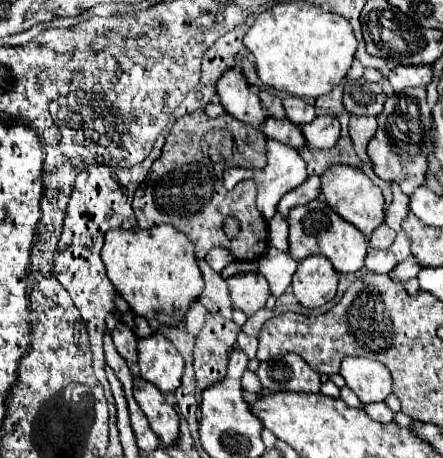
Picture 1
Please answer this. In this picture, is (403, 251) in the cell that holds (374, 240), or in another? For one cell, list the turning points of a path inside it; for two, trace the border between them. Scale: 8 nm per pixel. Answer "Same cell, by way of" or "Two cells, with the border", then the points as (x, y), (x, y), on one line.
Two cells, with the border (390, 250), (391, 245), (395, 242), (396, 233)

